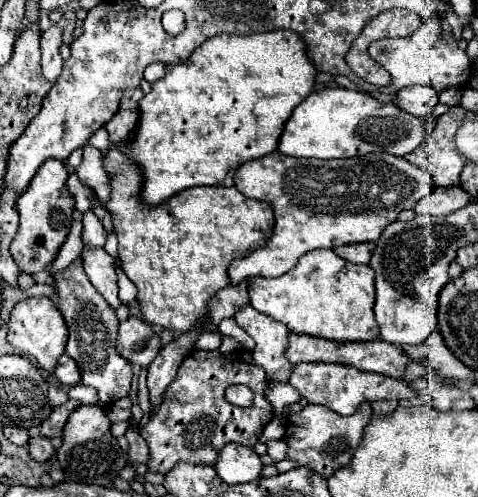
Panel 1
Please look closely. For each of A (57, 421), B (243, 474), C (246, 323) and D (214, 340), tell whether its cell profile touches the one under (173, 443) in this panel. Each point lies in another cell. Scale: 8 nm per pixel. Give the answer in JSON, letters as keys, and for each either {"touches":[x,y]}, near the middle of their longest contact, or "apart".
{"A":"apart","B":{"touches":[227,443]},"C":{"touches":[259,365]},"D":{"touches":[205,349]}}

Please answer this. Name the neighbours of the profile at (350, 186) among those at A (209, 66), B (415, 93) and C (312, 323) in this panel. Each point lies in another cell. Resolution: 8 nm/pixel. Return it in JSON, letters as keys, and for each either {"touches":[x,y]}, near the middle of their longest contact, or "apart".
{"A":{"touches":[248,161]},"B":"apart","C":{"touches":[291,267]}}

